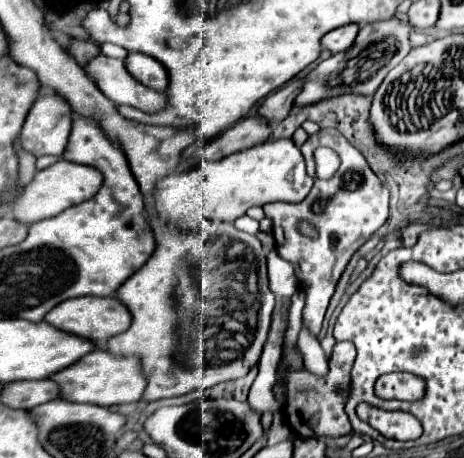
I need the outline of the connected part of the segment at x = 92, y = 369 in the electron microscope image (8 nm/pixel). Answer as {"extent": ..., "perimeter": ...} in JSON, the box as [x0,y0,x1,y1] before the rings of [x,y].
{"extent":[50,350,146,406],"perimeter":[[[94,350],[92,354],[82,356],[72,366],[60,370],[58,374],[52,374],[50,380],[58,384],[62,400],[88,402],[88,404],[98,404],[98,406],[138,402],[146,386],[146,380],[140,374],[140,366],[136,358],[118,358],[118,356],[108,354],[106,350]]]}

